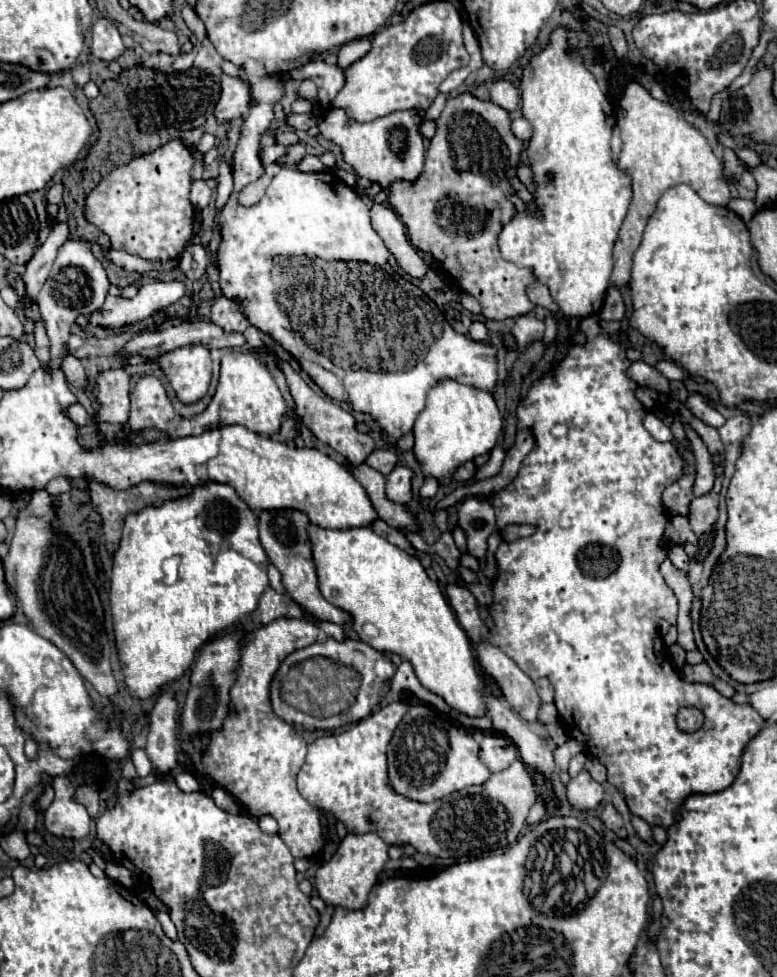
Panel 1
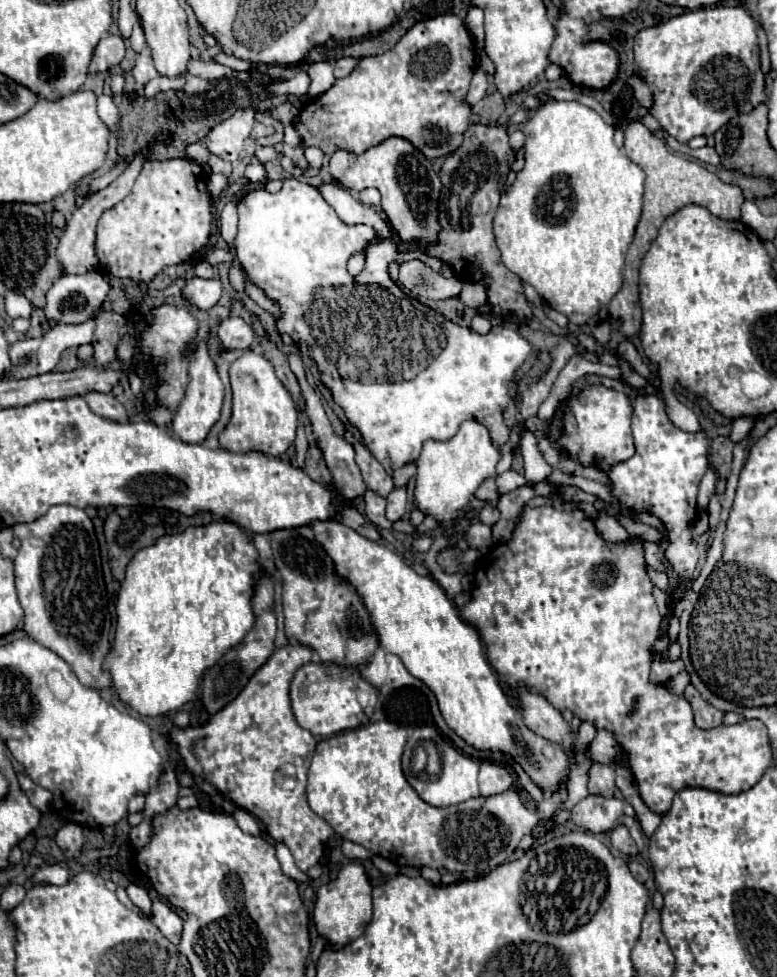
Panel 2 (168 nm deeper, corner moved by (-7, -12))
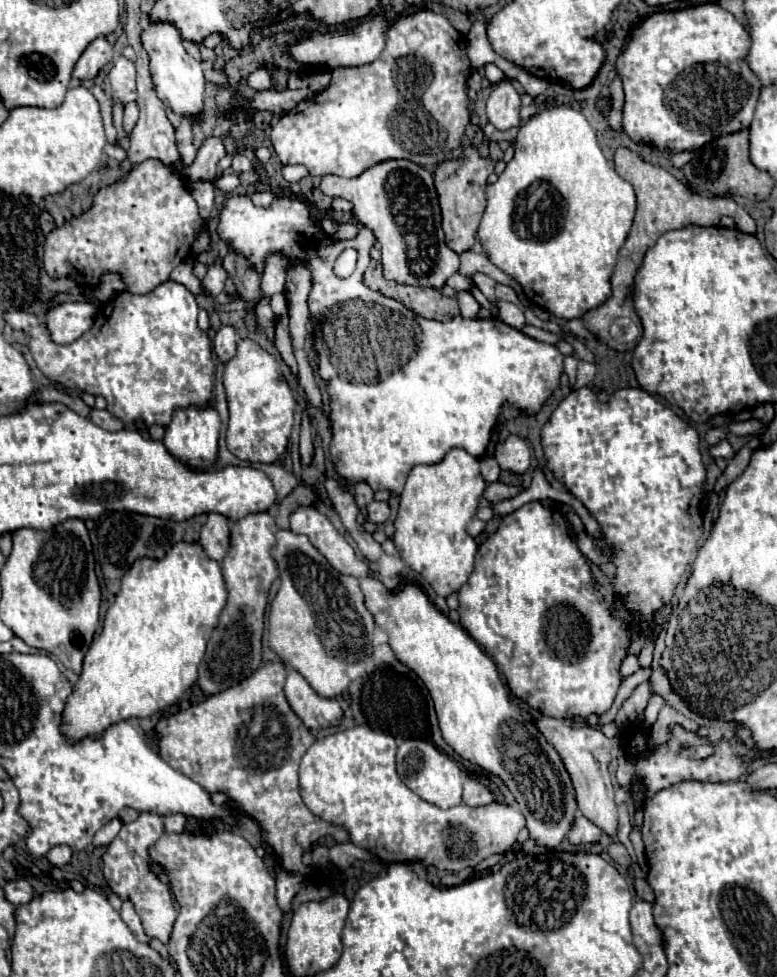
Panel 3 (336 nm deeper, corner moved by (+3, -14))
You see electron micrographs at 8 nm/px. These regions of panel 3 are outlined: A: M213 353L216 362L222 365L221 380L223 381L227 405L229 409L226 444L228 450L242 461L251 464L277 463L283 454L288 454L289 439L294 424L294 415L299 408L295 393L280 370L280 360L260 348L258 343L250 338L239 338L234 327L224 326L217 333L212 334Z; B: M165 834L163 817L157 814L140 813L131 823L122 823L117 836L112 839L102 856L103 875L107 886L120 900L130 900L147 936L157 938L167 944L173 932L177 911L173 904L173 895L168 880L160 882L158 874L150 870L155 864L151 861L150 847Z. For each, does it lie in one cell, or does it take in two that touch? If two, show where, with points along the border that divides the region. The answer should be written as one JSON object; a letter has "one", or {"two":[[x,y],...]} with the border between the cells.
{"A":{"two":[[239,338],[236,341],[234,355],[222,365]]},"B":"one"}

